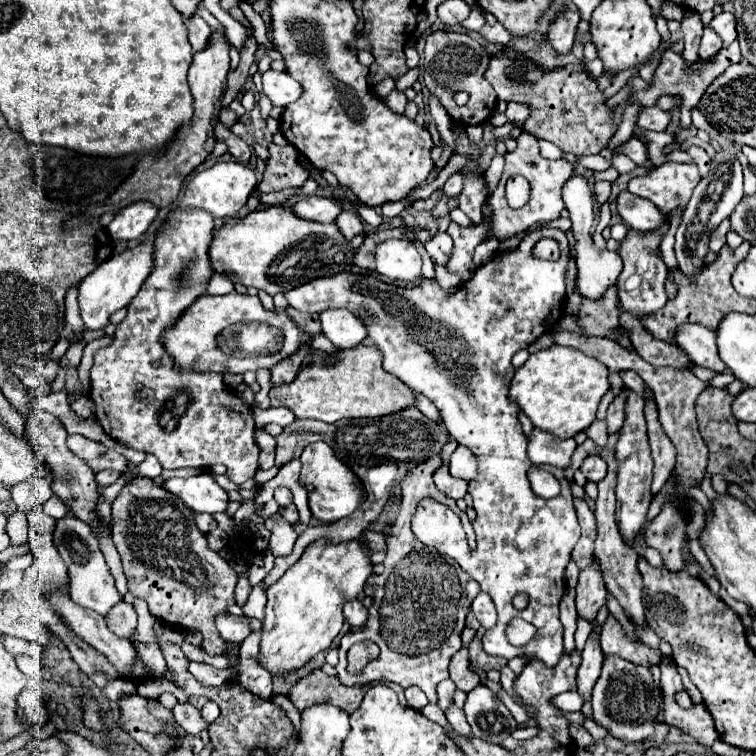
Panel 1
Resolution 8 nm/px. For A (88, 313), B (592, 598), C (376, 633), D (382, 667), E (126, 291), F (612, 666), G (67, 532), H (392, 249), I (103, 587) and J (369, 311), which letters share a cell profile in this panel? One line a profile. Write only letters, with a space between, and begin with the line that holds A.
A E
B
C D
F
G I
H
J

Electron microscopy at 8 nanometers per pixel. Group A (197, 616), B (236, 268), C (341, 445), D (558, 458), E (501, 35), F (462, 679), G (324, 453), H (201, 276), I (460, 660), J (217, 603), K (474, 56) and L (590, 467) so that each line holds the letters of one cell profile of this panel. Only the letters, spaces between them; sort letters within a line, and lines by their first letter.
A J
B
C
D
E
F I
G
H
K
L

